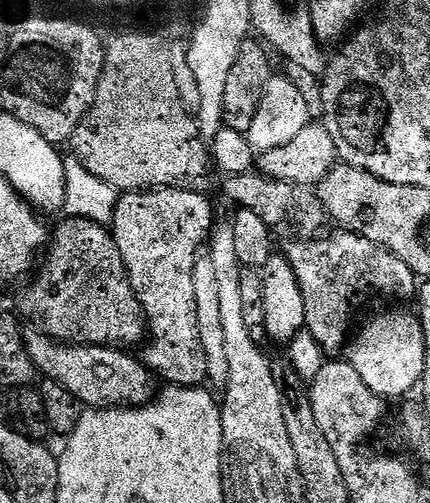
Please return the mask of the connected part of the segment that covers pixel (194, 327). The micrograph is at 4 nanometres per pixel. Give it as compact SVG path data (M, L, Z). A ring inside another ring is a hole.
M186 188L125 192L110 223L132 289L144 307L150 340L152 336L152 345L142 353L142 359L161 381L182 388L195 388L208 380L192 273L200 247L212 232L212 204L202 193Z

